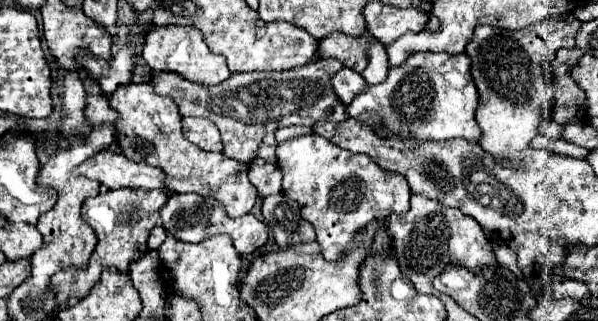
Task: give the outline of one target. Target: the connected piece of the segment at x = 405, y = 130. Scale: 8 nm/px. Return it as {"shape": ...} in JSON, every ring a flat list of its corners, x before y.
{"shape":[[414,52,398,68,390,68,388,78,382,84,370,86,364,94,356,96,348,106,348,114,360,116,362,112,376,112,382,118,382,126,376,130,382,136,412,136,418,140,450,140,464,138,478,142,480,128,474,120,478,92,470,74,470,58,466,54,434,54]]}

